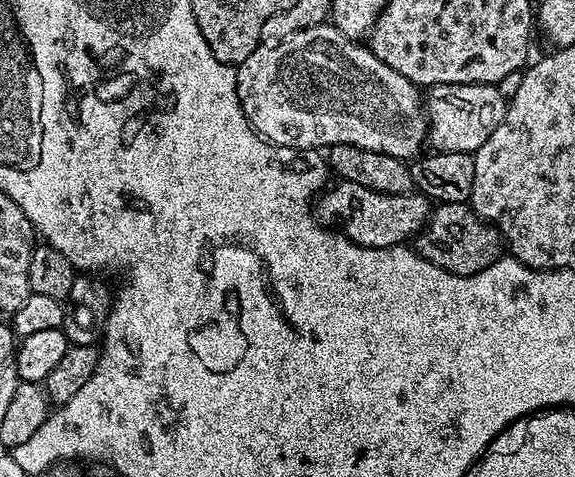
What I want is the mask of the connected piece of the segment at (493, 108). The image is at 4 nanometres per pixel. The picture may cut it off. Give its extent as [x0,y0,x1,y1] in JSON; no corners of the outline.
[426,85,508,154]

